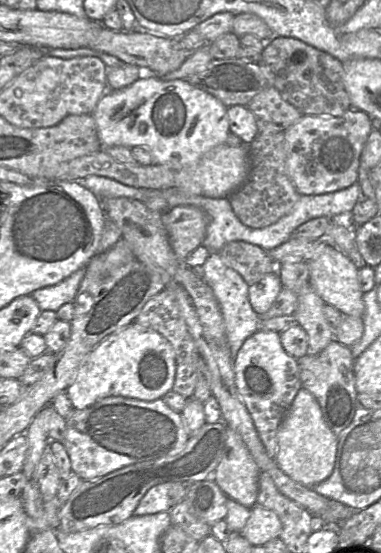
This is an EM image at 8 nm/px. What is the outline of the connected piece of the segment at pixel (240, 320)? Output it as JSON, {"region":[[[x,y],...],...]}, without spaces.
{"region":[[[209,253],[200,270],[204,281],[213,289],[221,308],[225,333],[231,355],[235,358],[244,341],[260,329],[260,317],[255,313],[248,298],[248,284],[232,268],[224,264],[218,253]]]}

